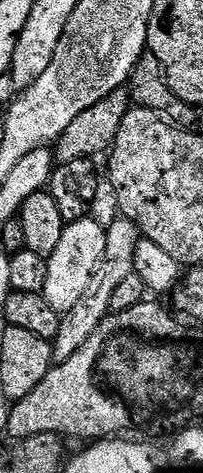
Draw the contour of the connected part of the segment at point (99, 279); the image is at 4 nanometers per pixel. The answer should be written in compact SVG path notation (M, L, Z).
M118 218L112 224L106 225L105 234L105 254L101 254L101 262L89 282L85 286L85 294L81 294L81 302L73 306L73 310L62 313L57 330L57 338L53 342L53 356L56 361L65 358L73 358L81 346L85 346L85 338L101 326L101 322L109 315L109 298L113 298L113 290L117 290L117 285L133 275L135 270L135 250L141 239L141 233L132 220Z

